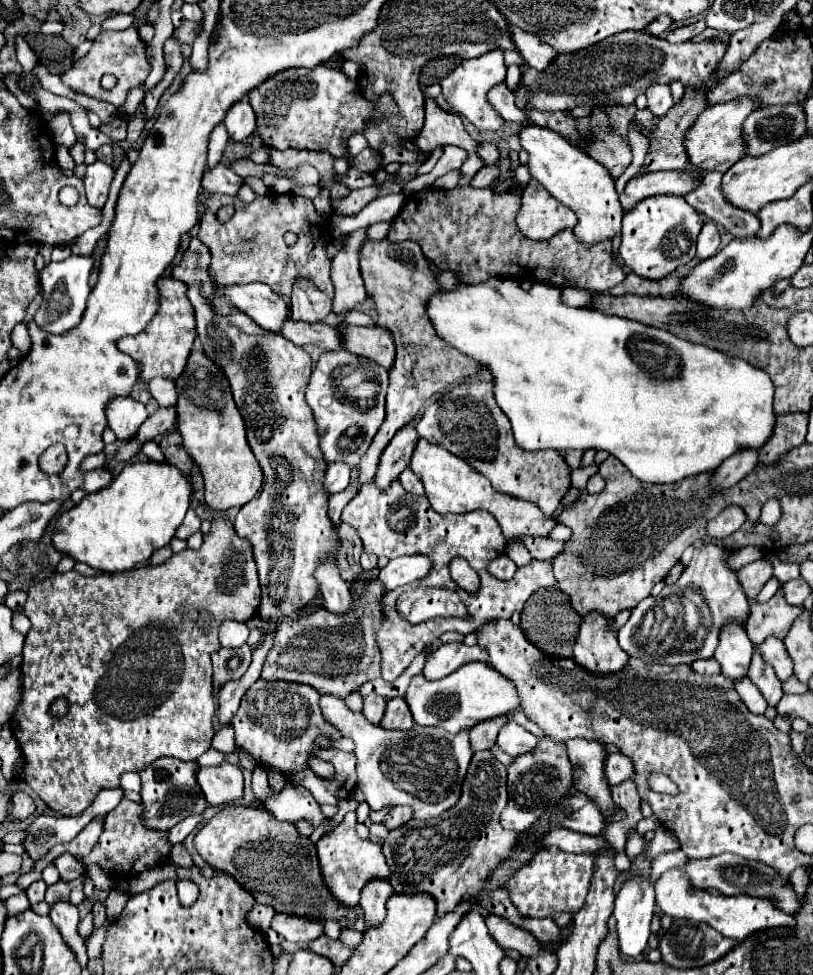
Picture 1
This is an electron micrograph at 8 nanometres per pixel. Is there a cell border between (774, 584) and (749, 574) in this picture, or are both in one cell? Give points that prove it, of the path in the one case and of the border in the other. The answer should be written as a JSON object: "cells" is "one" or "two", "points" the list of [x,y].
{"cells":"two","points":[[756,599],[757,596],[761,593],[761,590],[764,588],[764,585],[766,585],[766,583],[774,576]]}

